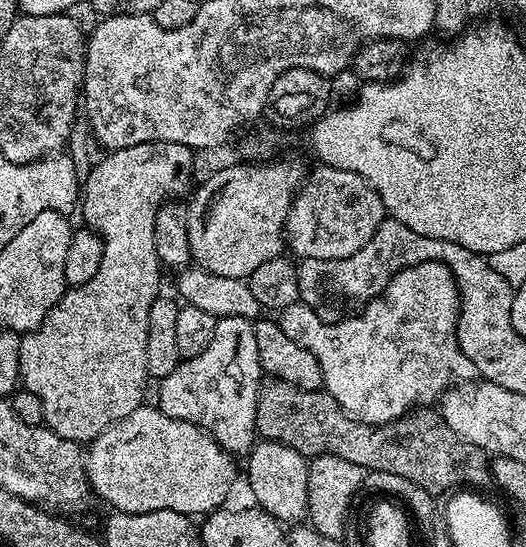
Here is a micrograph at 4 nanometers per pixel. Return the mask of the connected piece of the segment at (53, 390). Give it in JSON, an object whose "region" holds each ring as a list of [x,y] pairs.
{"region":[[[164,140],[132,144],[132,148],[120,148],[103,155],[91,168],[90,175],[87,178],[85,175],[80,190],[80,211],[86,221],[83,223],[102,236],[100,268],[88,284],[67,289],[38,329],[23,333],[18,344],[20,382],[25,390],[40,396],[45,425],[56,432],[56,436],[79,444],[93,442],[100,432],[143,405],[145,398],[142,397],[148,383],[148,312],[160,296],[158,281],[163,273],[154,247],[154,225],[159,210],[167,201],[166,194],[182,194],[191,189],[190,169],[196,158],[189,146]]]}

